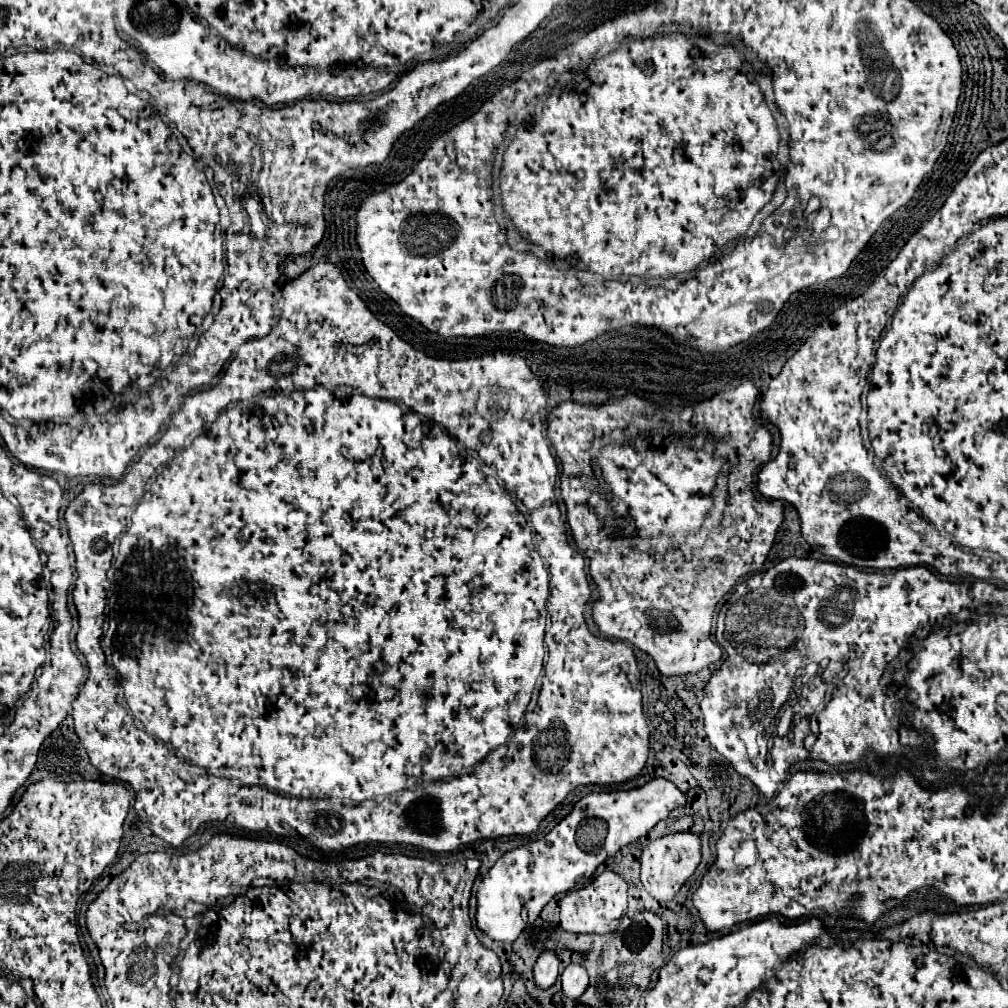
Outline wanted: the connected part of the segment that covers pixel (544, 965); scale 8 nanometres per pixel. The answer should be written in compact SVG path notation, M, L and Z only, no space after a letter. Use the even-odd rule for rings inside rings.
M546 951L544 955L540 955L540 959L534 965L534 983L538 989L546 991L550 989L556 979L558 979L560 971L558 971L558 957L552 951Z

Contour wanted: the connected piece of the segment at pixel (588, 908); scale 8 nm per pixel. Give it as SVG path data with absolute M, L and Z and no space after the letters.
M604 871L588 887L568 893L560 901L560 925L564 931L576 935L582 933L602 935L602 933L616 931L624 913L626 913L626 881L612 871Z

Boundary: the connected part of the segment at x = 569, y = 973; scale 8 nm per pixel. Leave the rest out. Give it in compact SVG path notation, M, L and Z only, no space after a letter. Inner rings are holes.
M568 965L562 975L562 993L568 997L568 999L574 999L578 1001L580 995L586 991L588 987L588 973L584 967L580 965Z

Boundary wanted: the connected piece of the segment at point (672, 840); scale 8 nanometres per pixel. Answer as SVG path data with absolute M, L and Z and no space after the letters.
M670 833L670 835L656 839L644 847L642 859L640 859L640 863L642 863L642 869L640 869L642 885L656 901L668 903L676 897L680 887L694 875L700 861L702 861L702 853L700 853L700 837L698 835Z

